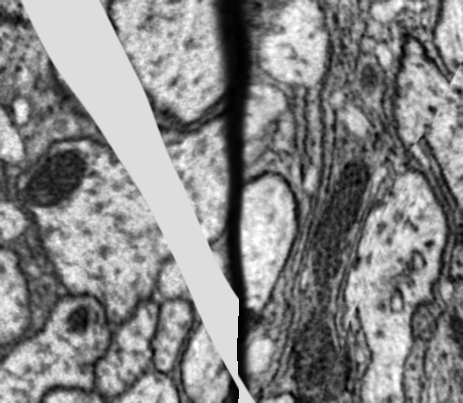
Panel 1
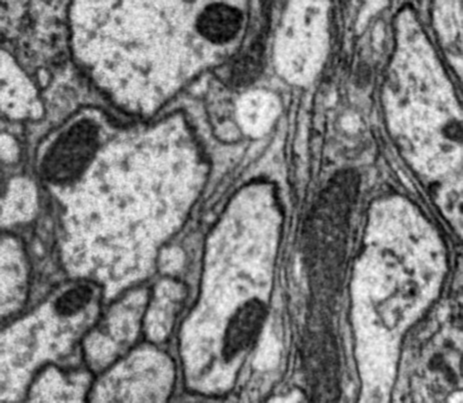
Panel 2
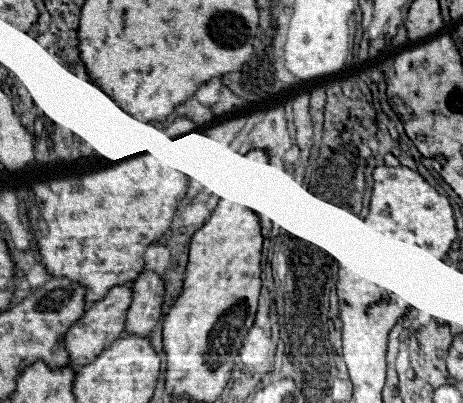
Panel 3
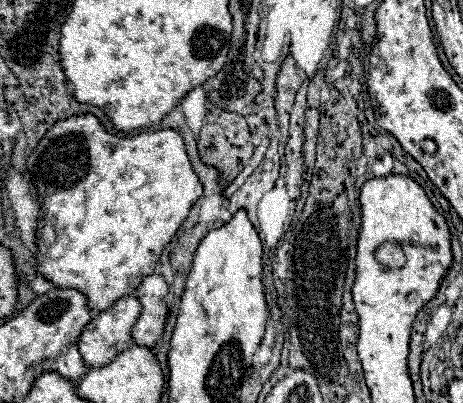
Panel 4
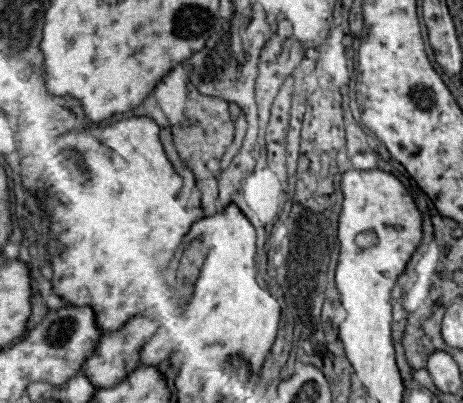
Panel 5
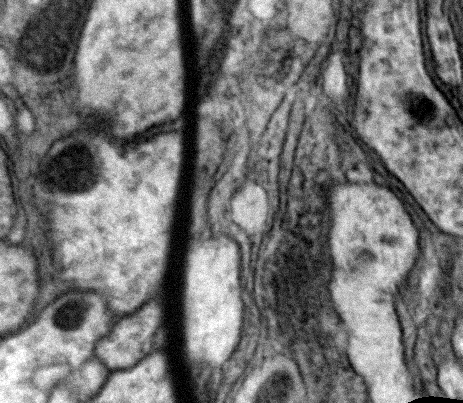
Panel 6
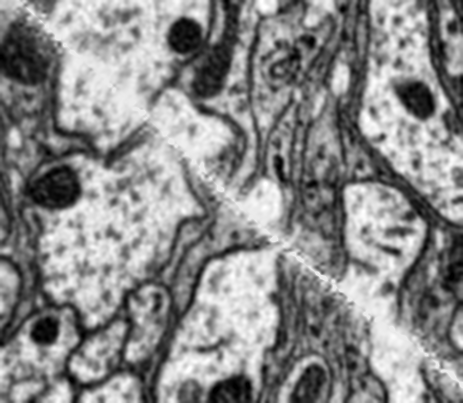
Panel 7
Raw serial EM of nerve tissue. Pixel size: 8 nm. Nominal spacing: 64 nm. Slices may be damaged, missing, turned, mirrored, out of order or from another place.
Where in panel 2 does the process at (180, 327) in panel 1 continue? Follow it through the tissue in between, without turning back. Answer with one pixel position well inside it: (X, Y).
(159, 319)

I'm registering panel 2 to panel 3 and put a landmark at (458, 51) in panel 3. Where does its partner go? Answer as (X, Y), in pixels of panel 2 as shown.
(452, 84)

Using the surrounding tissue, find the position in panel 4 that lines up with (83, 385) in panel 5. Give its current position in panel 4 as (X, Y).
(74, 363)

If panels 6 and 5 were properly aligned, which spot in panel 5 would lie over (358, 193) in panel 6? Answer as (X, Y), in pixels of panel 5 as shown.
(363, 176)

